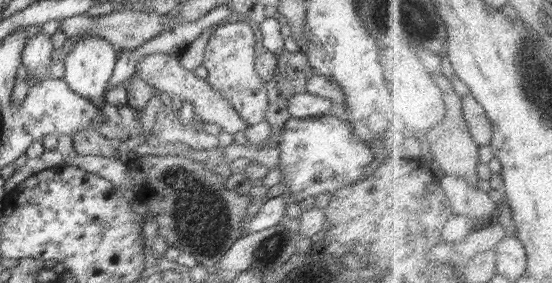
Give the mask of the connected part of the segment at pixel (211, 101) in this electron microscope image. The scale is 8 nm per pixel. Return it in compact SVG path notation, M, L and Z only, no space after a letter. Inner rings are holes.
M152 53L142 56L136 66L136 74L140 74L140 79L145 81L150 87L155 87L158 91L166 92L171 97L179 97L182 102L190 102L194 106L195 116L201 119L202 123L212 123L220 126L222 132L240 136L248 130L248 124L240 119L236 109L216 90L213 90L211 84L206 79L199 78L193 71L186 70L180 64L180 58L175 55L165 53Z

